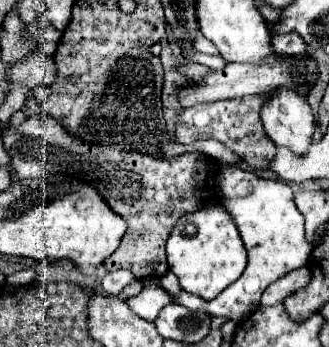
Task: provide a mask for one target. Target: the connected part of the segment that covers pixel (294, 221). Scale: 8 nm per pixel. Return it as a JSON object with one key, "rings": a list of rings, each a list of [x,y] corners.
{"rings":[[[219,164],[219,172],[215,174],[215,180],[219,186],[221,204],[233,216],[239,234],[245,242],[249,262],[243,276],[235,284],[223,290],[215,300],[211,302],[203,300],[203,310],[209,312],[211,316],[227,316],[233,322],[239,322],[243,320],[243,316],[255,312],[263,290],[271,282],[309,262],[313,246],[307,244],[305,240],[303,214],[295,208],[293,190],[287,182],[265,180],[253,172],[245,172],[229,164]]]}

